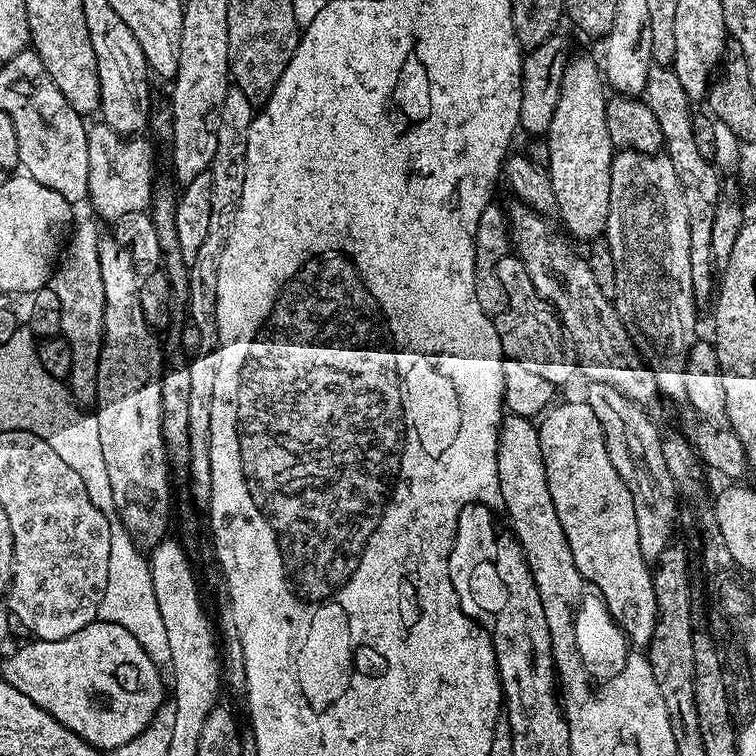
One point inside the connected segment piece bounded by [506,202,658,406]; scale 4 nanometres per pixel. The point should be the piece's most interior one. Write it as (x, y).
(605, 350)

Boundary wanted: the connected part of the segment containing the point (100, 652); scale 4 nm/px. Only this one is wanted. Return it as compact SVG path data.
M97 619L61 640L33 639L31 643L18 649L5 662L3 679L22 690L22 694L26 694L30 702L42 706L42 710L62 722L62 726L74 730L78 738L98 749L111 750L138 738L142 730L152 725L156 712L165 703L166 680L165 677L164 680L160 677L161 665L154 663L150 654L142 650L138 638L134 638L130 630L122 630L122 626L114 626L110 622Z

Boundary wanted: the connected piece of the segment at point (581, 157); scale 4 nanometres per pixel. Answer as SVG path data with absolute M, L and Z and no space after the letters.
M573 55L564 67L558 106L554 106L554 118L550 118L546 133L550 148L550 166L547 170L554 186L556 212L564 223L563 231L573 241L591 242L603 237L608 221L610 166L614 149L610 142L610 130L606 130L608 100L604 92L606 81L597 57L595 60L592 56Z

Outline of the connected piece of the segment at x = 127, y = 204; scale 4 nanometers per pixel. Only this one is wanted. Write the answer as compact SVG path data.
M89 123L88 149L90 150L90 182L87 203L108 222L114 222L125 214L145 211L152 201L156 185L153 146L144 136L121 138L110 125Z

